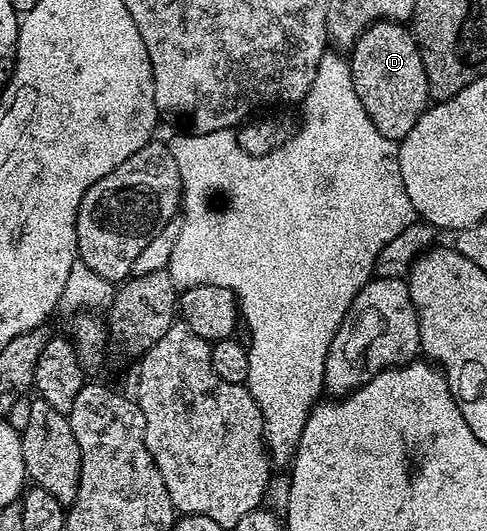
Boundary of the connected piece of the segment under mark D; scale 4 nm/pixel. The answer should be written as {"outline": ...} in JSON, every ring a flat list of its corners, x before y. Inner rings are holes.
{"outline":[[390,19,372,23,350,49,350,62,354,93,358,93,362,109,374,121,374,129,387,139,407,140,410,129,414,129,430,103,422,53,411,30,403,22]]}

